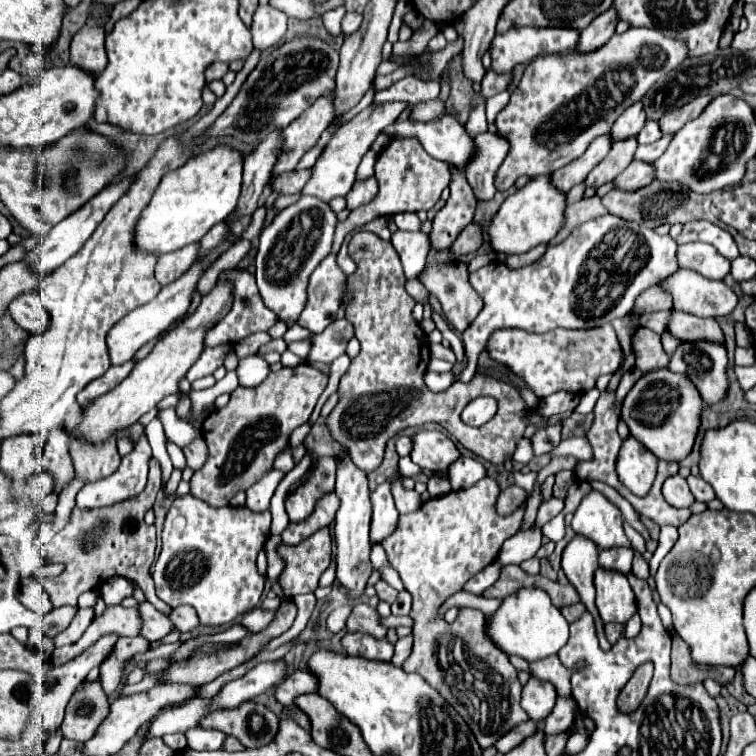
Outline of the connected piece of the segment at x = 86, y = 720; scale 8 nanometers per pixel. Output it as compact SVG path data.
M91 682L83 690L77 688L63 720L63 734L69 740L87 742L97 734L97 728L109 716L109 702L101 682Z

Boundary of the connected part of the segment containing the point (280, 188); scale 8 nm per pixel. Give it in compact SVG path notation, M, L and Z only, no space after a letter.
M299 170L299 172L291 172L291 174L281 174L281 178L277 178L277 182L273 182L273 192L281 192L281 194L297 194L305 182L309 180L311 170Z

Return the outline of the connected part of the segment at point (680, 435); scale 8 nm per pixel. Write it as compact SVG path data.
M667 368L643 374L621 406L621 420L629 426L633 438L649 448L659 460L683 460L695 442L701 416L701 396L685 374L673 374Z

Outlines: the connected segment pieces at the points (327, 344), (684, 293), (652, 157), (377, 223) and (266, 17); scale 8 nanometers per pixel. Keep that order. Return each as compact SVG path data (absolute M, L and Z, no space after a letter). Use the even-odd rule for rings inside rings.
M347 318L335 320L321 334L313 336L313 348L311 348L309 356L307 356L307 360L309 362L331 364L335 358L345 354L347 344L349 344L349 340L353 336L355 336L353 324Z
M681 268L673 278L661 282L661 286L671 292L675 310L699 318L725 318L737 306L737 294L725 282L703 278L693 270Z
M667 134L667 136L661 136L657 142L653 144L647 144L647 146L639 146L637 152L635 152L635 158L637 160L643 160L643 162L655 162L669 146L673 134Z
M377 218L377 220L373 220L373 222L369 222L369 224L365 224L365 226L357 229L357 231L363 230L373 232L375 236L379 236L379 238L385 240L385 242L391 240L391 232L389 232L389 228L387 228L387 218Z
M259 6L255 16L253 16L253 46L257 50L265 50L273 44L277 44L287 30L287 14L273 8L273 6Z

